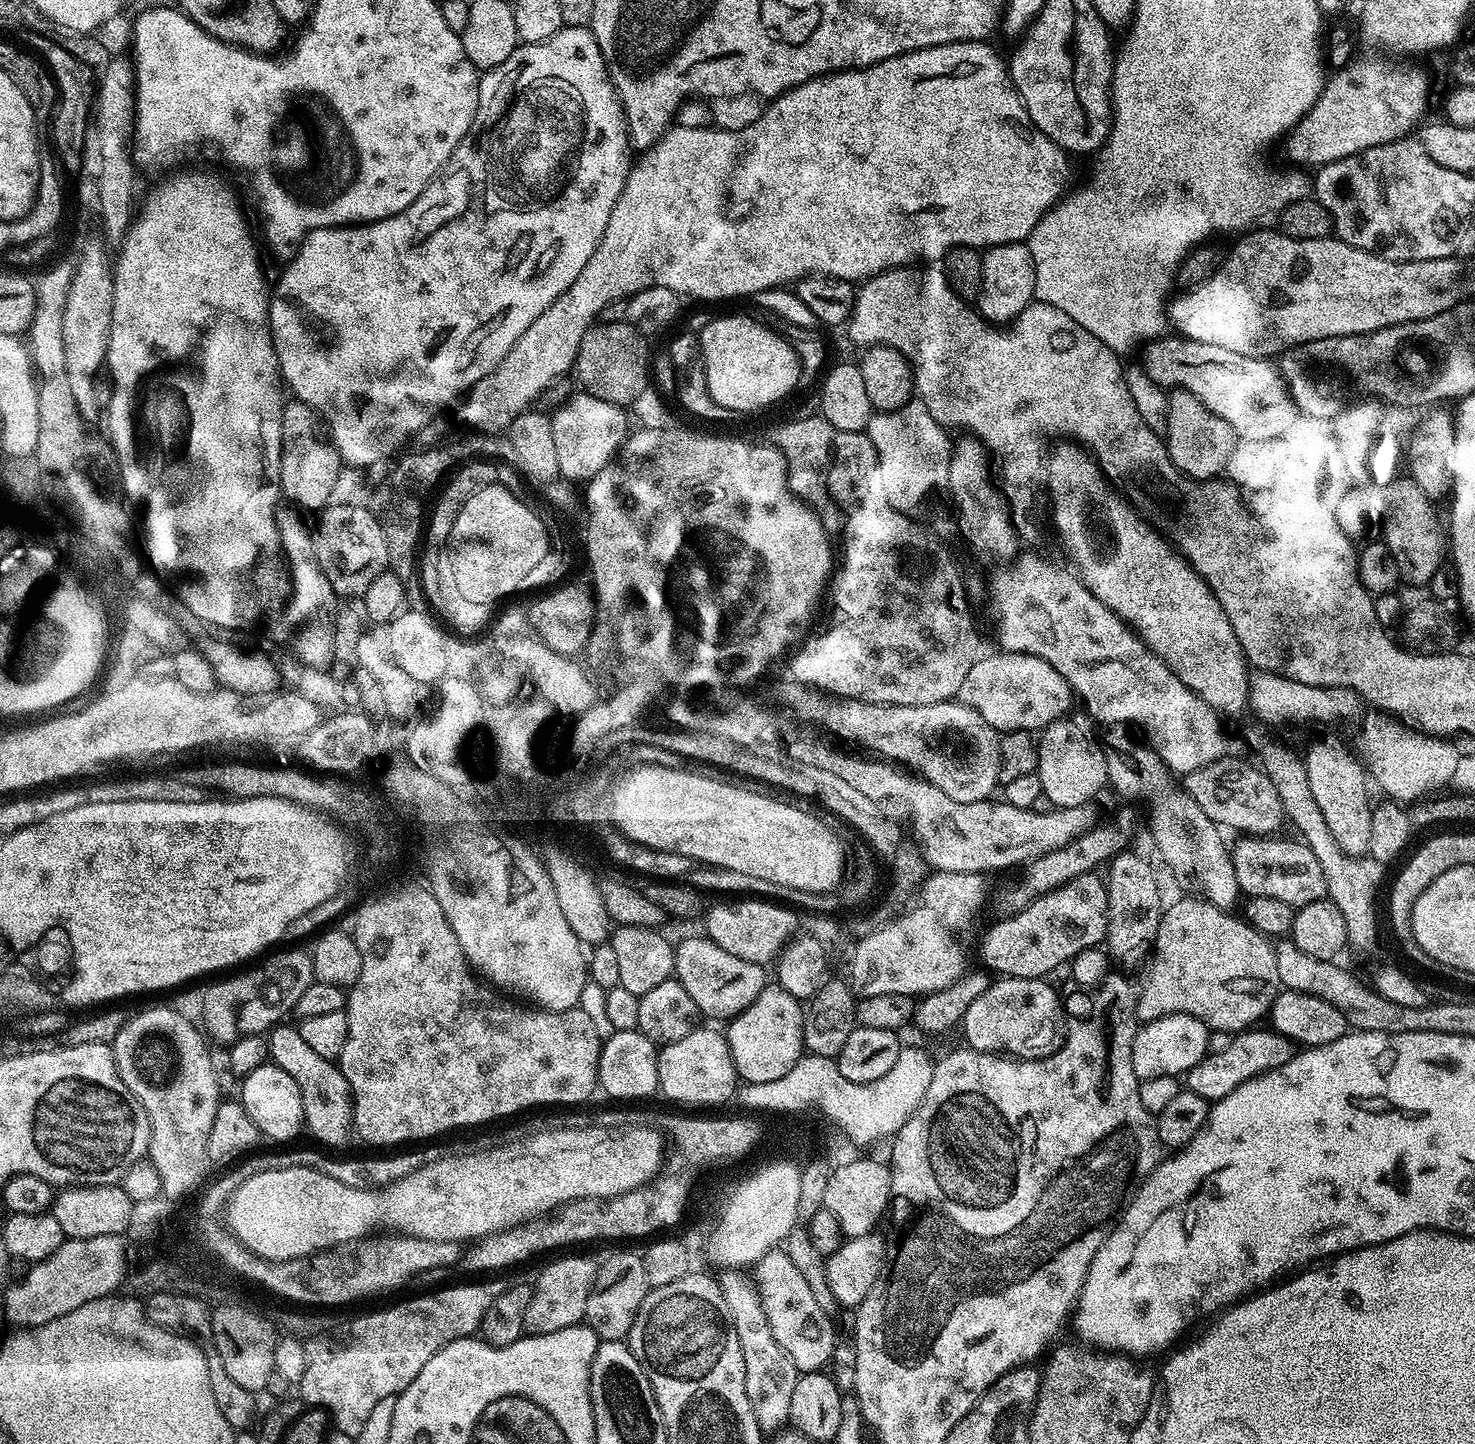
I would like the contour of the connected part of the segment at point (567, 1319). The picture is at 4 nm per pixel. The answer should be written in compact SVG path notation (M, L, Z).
M566 1256L550 1263L540 1274L533 1291L525 1331L531 1335L553 1333L581 1323L586 1316L589 1298L597 1287L598 1266L586 1256Z

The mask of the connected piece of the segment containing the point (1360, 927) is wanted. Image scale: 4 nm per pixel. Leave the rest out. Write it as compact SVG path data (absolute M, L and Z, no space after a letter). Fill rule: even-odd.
M1261 725L1252 727L1246 734L1249 748L1258 756L1260 767L1274 783L1278 796L1282 798L1285 817L1300 832L1299 837L1321 863L1326 879L1327 897L1334 901L1346 921L1349 943L1362 948L1370 945L1376 938L1376 892L1384 876L1385 865L1371 856L1354 856L1344 851L1338 844L1318 802L1311 793L1303 755L1288 745L1268 736Z

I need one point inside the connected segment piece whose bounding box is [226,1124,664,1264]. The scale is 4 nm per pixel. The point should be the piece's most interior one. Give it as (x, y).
(281, 1212)

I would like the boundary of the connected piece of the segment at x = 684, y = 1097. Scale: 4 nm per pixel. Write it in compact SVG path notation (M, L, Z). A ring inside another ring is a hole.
M698 1026L679 1042L670 1042L657 1051L659 1091L680 1104L724 1104L738 1092L734 1058L723 1031Z

